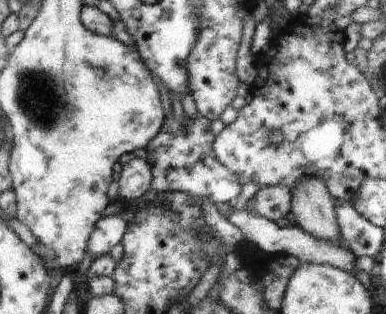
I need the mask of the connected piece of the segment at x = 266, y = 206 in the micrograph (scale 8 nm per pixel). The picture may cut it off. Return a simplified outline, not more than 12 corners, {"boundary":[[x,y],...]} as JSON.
{"boundary":[[261,187],[246,206],[277,223],[289,217],[291,189]]}

